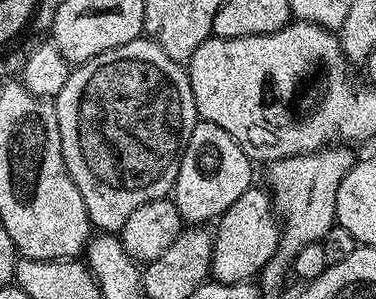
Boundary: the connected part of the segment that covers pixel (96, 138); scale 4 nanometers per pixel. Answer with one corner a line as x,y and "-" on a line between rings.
140,36
132,43
81,62
53,103
60,123
62,158
80,191
80,199
84,199
88,219
95,230
106,235
117,234
136,207
171,196
180,171
182,150
200,118
189,72
179,62
168,59
156,42

